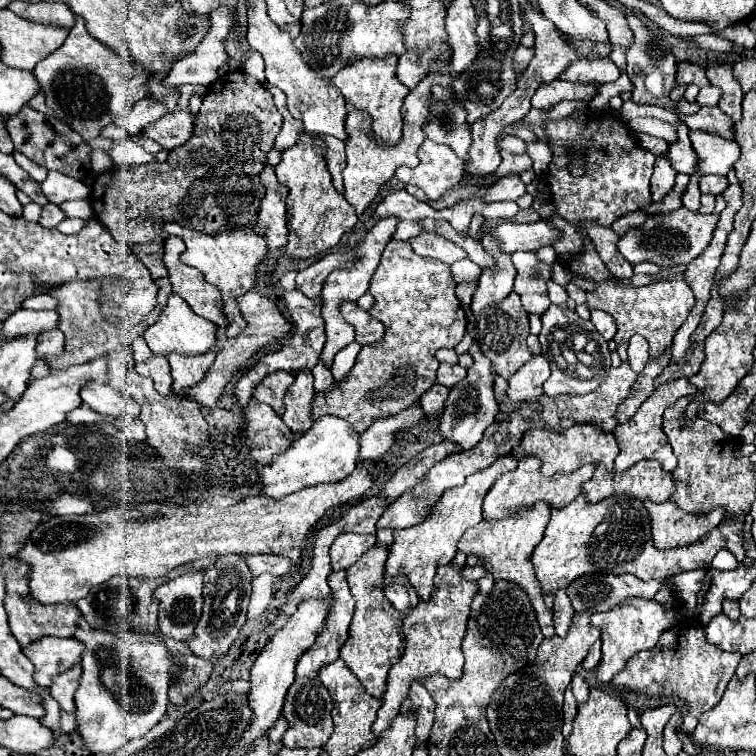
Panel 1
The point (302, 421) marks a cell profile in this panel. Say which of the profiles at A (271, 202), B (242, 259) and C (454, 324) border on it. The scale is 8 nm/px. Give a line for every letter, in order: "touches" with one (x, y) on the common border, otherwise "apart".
A: apart
B: apart
C: touches (311, 408)

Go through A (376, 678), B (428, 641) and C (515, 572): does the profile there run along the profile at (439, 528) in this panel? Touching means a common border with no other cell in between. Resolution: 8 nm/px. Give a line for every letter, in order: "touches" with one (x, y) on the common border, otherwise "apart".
A: touches (384, 565)
B: touches (433, 582)
C: touches (465, 531)

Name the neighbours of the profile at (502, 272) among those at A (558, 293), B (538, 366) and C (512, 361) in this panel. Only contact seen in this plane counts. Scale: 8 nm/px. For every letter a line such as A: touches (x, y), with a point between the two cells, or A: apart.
A: apart
B: apart
C: touches (495, 303)

